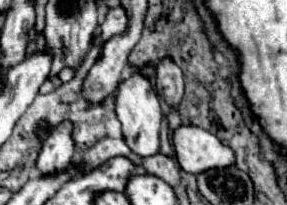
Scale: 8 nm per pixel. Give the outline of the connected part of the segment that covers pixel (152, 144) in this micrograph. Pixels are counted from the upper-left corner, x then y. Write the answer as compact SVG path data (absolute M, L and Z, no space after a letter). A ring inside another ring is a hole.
M133 73L125 81L121 81L115 93L115 113L123 127L123 139L133 153L137 153L139 157L151 157L159 153L159 131L163 113L159 107L159 97L153 91L149 79L145 79L141 73Z

